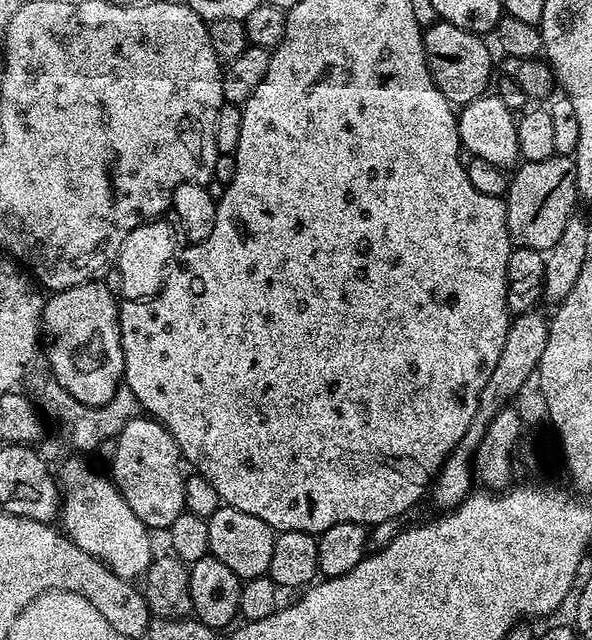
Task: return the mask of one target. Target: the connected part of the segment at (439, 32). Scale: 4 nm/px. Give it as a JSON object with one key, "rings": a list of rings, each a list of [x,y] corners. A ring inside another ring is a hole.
{"rings":[[[436,22],[426,28],[423,34],[423,45],[427,55],[427,65],[435,88],[445,94],[452,106],[462,106],[473,102],[484,95],[487,88],[492,87],[491,52],[482,35],[478,32],[461,30],[461,26],[453,26],[446,22]]]}

